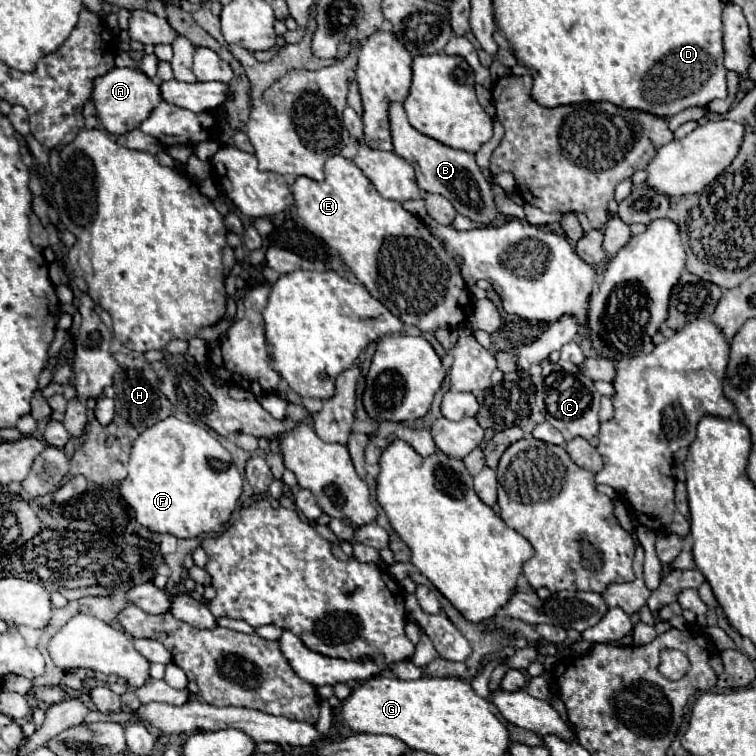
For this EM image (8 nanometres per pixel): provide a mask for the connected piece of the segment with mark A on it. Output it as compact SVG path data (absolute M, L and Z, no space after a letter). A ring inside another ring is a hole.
M114 68L108 74L98 76L94 80L92 102L96 108L96 118L100 122L100 128L106 130L108 134L122 136L138 128L138 124L146 120L146 116L150 116L150 112L160 102L160 92L158 86L144 72L138 72L134 68Z

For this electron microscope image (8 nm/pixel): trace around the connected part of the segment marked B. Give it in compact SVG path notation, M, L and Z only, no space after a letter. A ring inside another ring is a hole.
M390 104L390 130L392 130L392 140L394 140L394 152L412 164L416 172L416 182L422 190L442 194L444 198L452 202L458 214L470 218L476 224L492 226L500 218L500 212L496 210L492 186L482 174L472 154L448 148L436 142L434 138L420 134L416 128L410 126L406 112L400 104Z

